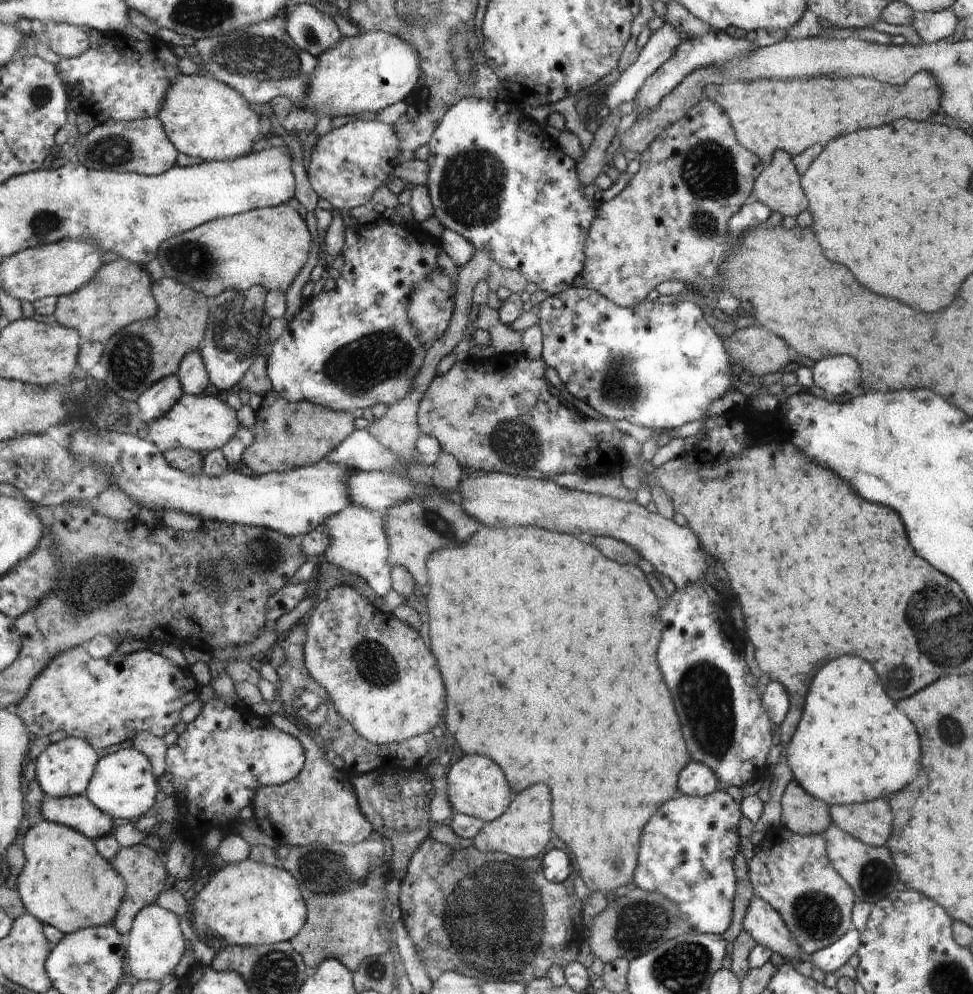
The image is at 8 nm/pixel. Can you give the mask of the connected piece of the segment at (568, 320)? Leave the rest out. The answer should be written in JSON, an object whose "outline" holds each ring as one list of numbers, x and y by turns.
{"outline":[[567,288,560,295,548,296,544,299,540,306,535,309,539,319,539,325,542,330,542,360,548,367,556,370,559,378,564,384,567,392,572,394,574,398,586,402,602,416,612,418,612,420,628,420,636,426,644,426,644,428,652,428,654,431,669,431,680,428,686,422,694,422,700,420,706,412,706,408,710,406,710,402,714,402,716,398,722,398,724,392,728,388,732,388,732,366,730,366,730,356,726,352,726,348,722,346,722,340,716,336,716,332,706,324,700,308,691,301,676,303,657,303,655,301,643,301,636,307,621,307,615,301,608,300,603,294,596,292,595,289,583,288]]}

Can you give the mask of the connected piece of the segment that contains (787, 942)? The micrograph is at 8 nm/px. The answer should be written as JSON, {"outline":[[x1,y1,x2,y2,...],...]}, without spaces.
{"outline":[[760,898,750,903,743,920,743,929,750,933,758,945,770,948,788,960,803,958,780,914]]}

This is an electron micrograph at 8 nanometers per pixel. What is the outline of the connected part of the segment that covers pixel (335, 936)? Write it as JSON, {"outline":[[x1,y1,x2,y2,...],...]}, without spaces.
{"outline":[[377,837,372,840,365,840,362,844,338,844,338,843,328,843,328,844,318,844,308,845,305,847,292,846,292,844,282,844,279,845,277,849,274,850,276,858,278,860,278,865,281,868,287,869,292,876,297,880,298,888,302,893,304,902,307,906,307,917,306,924,303,926,303,930,299,932,298,935,293,936,289,942,292,944,296,952,300,953,303,957,304,962,307,964,309,971,314,970,319,966,323,960,326,959,336,959,342,961,344,965,347,965,352,972,356,972,360,962,365,958,370,956,384,956,386,952,395,952,394,939,389,939,389,932,384,932,384,927,390,926,392,931,392,924,390,923,390,908,392,905,393,897,392,894,388,892,387,884,392,882,393,874,392,867,390,864,390,843,385,838]]}

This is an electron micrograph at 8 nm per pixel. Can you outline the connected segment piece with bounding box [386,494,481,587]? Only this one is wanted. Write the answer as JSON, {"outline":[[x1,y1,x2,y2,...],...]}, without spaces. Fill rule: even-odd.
{"outline":[[424,494,412,496,412,499,388,508,386,515,386,538,390,553,388,560,392,566,404,566,418,587,424,586,430,580,427,571,430,552,440,548,458,548,466,544,481,525,478,520,468,516,461,505,440,494,430,494,428,498]]}

